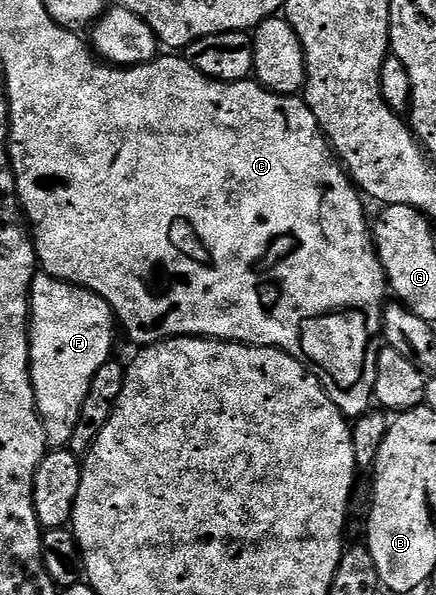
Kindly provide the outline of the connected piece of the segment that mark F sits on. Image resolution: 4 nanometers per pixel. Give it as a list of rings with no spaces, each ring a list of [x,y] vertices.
[[[35,275],[30,287],[30,381],[51,449],[62,450],[69,445],[96,370],[111,363],[114,328],[116,332],[114,311],[104,298],[63,280]]]

